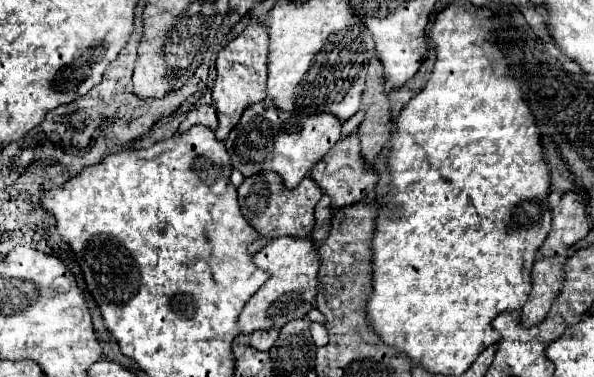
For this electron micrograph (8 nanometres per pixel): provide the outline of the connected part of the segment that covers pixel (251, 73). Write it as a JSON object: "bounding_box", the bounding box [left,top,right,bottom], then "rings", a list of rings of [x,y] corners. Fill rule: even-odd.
{"bounding_box":[213,22,269,140],"rings":[[[251,22],[235,40],[231,40],[217,56],[217,80],[213,86],[213,106],[217,108],[219,126],[215,130],[217,140],[225,140],[231,128],[239,122],[243,110],[249,104],[265,100],[265,72],[267,72],[269,38],[263,24]]]}

